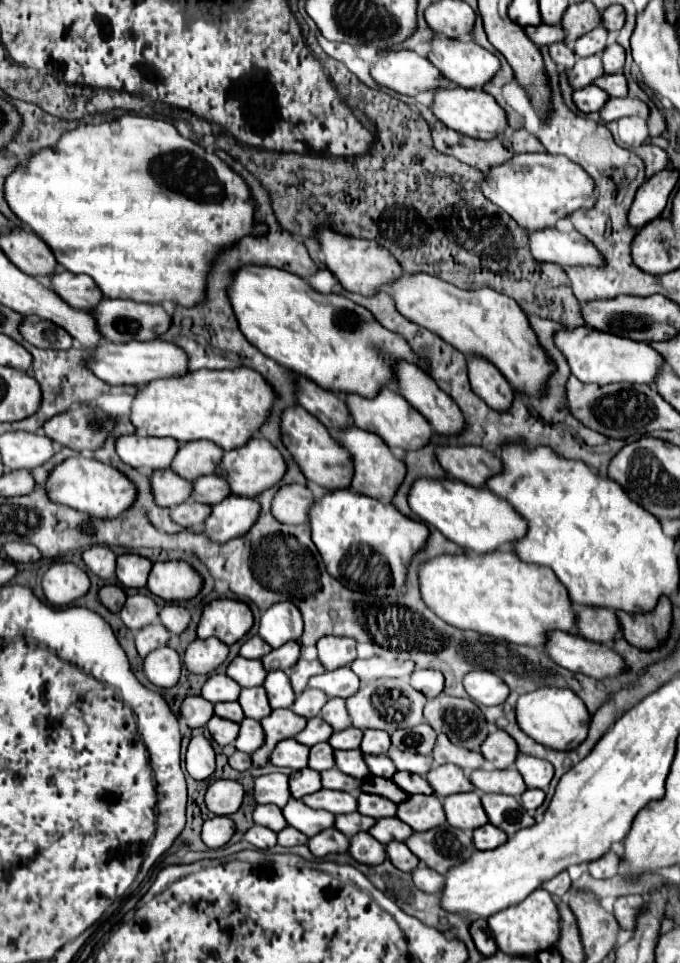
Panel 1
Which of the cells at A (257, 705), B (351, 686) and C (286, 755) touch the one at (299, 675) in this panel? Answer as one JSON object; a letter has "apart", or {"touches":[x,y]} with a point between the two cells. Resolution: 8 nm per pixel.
{"A":"apart","B":{"touches":[315,675]},"C":"apart"}

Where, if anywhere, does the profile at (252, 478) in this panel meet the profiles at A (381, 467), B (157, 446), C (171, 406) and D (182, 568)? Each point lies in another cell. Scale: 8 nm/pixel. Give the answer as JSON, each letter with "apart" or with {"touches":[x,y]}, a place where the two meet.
{"A":"apart","B":"apart","C":{"touches":[241,445]},"D":"apart"}

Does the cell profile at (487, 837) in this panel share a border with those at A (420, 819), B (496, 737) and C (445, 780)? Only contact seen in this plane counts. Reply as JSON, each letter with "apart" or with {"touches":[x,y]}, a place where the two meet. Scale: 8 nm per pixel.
{"A":"apart","B":"apart","C":"apart"}

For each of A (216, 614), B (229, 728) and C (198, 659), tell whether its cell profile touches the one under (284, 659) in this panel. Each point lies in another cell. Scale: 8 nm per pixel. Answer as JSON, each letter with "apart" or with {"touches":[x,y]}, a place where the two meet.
{"A":"apart","B":"apart","C":"apart"}

